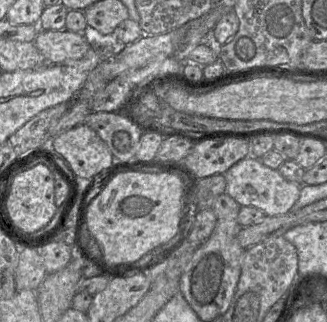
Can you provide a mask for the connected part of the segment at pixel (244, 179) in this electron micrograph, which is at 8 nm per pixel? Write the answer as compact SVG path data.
M250 155L228 169L224 174L226 193L240 206L252 206L264 211L267 216L278 216L288 213L301 193L301 185L286 180L278 170L264 165L260 158Z

